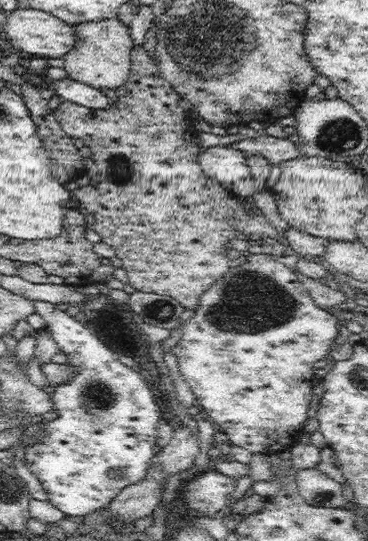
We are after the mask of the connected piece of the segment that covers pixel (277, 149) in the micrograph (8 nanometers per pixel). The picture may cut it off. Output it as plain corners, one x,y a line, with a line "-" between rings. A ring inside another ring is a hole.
260,132
255,139
243,139
243,141
234,143
230,147
241,150
245,155
259,153
272,165
279,165
285,161
296,159
301,155
298,146
293,141
289,141
287,138
271,137
271,135
267,135
264,132

